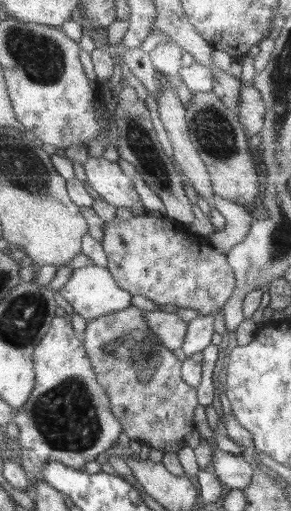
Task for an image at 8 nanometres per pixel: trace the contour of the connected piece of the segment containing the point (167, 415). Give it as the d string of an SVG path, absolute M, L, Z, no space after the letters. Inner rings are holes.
M131 305L127 309L86 320L86 329L81 340L91 360L97 382L105 388L111 411L121 424L122 431L125 431L130 439L164 451L165 447L172 443L183 443L180 447L185 445L186 435L196 429L194 411L199 400L196 389L187 385L181 377L182 361L149 329L144 313L142 309Z

